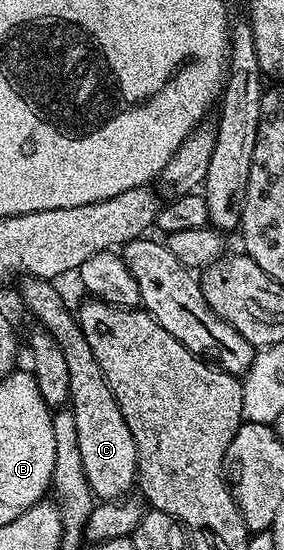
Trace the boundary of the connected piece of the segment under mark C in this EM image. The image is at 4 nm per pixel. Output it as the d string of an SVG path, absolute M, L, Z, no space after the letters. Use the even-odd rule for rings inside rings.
M27 277L23 281L20 292L27 310L52 334L52 338L56 338L68 362L69 407L76 418L76 439L80 442L80 459L84 462L88 486L99 501L125 497L139 477L138 451L132 430L128 430L128 422L124 422L124 414L120 414L120 406L116 406L116 398L104 378L104 370L100 370L100 362L96 362L88 338L84 338L75 313L66 309L56 284L38 277Z

